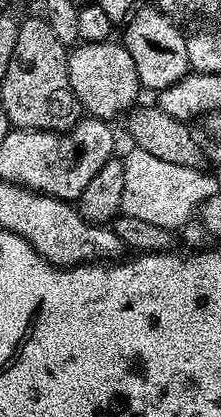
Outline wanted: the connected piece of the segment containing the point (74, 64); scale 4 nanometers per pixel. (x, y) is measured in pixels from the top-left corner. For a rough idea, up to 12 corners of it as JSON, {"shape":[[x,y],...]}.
{"shape":[[113,40],[68,54],[76,101],[114,121],[142,91],[133,56]]}

